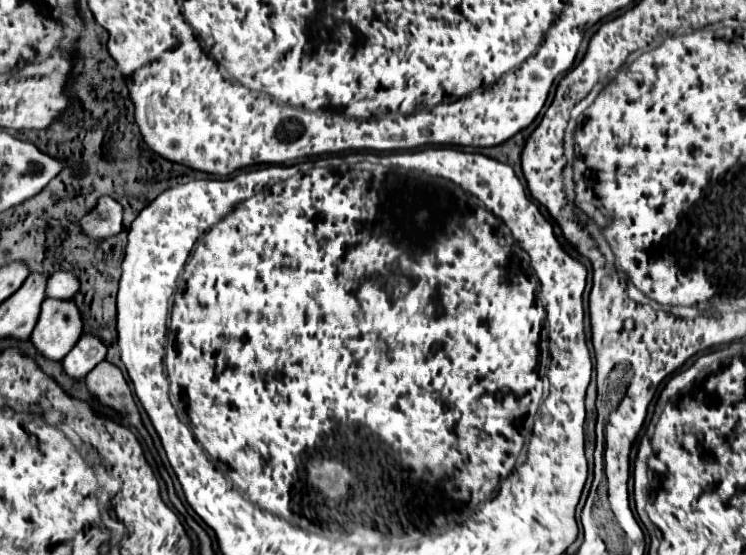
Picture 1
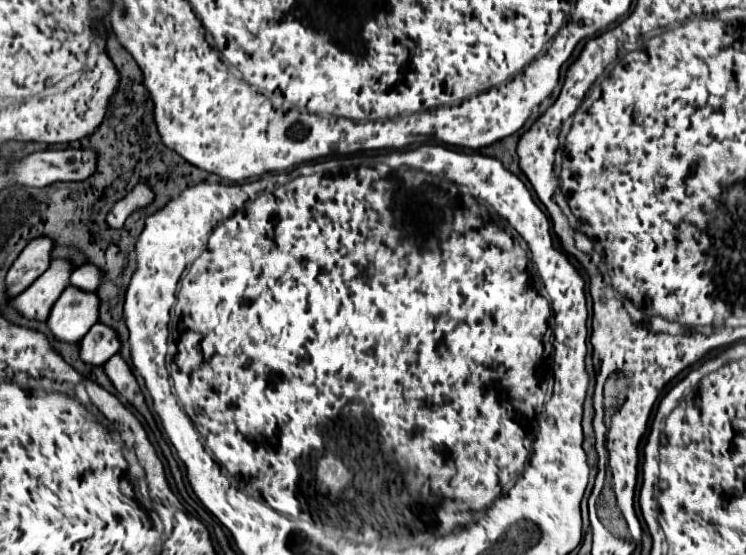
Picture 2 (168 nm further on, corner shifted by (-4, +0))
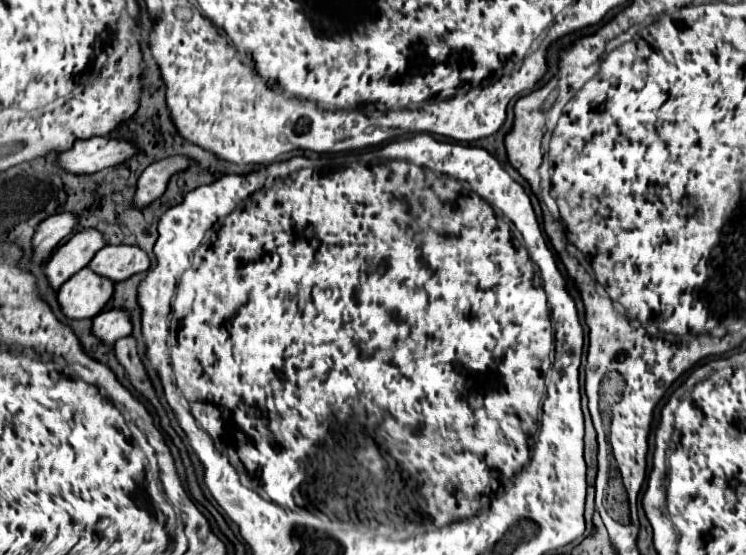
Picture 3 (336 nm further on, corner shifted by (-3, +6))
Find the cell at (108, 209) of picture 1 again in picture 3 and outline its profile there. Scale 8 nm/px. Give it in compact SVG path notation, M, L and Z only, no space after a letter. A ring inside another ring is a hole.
M174 155L170 159L162 159L162 161L156 161L150 167L146 167L146 171L138 179L134 205L136 207L146 207L154 199L158 199L164 193L170 177L176 175L178 171L184 171L188 165L190 165L188 157Z

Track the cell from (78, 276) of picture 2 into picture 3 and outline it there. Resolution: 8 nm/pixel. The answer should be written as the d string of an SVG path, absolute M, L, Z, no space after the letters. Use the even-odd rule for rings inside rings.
M106 245L94 255L88 267L112 281L124 281L136 273L148 271L150 257L140 247Z

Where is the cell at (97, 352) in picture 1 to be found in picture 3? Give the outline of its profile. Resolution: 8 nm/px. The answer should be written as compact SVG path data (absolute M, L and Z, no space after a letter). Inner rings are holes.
M110 309L94 317L94 335L104 343L116 343L132 333L130 313L126 309Z

